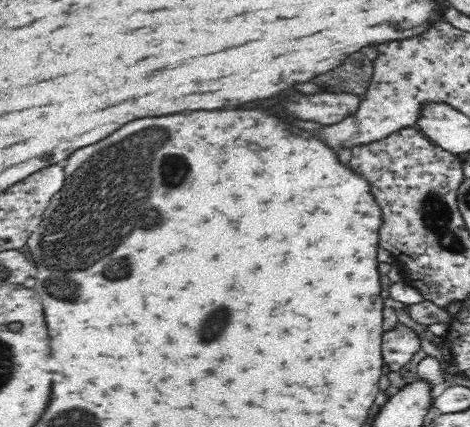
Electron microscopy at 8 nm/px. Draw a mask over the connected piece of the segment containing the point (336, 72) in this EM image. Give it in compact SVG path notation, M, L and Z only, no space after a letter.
M363 53L349 55L341 67L317 75L313 79L325 91L349 92L360 97L369 87L373 73L373 63Z

